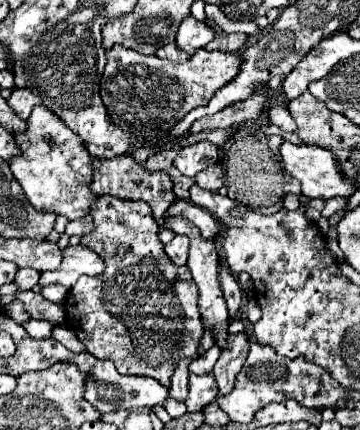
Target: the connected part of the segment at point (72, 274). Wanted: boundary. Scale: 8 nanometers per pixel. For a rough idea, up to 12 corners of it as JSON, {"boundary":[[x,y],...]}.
{"boundary":[[82,245],[64,249],[62,265],[40,285],[74,287],[80,275],[100,275],[102,259]]}

